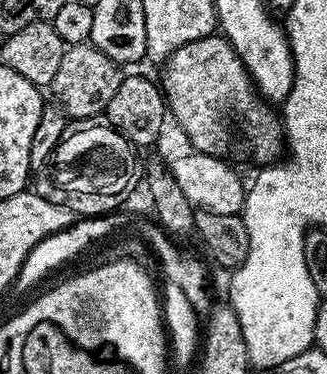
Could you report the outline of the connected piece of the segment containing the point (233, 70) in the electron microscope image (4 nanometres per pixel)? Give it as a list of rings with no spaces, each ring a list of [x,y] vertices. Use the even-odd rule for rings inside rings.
[[[214,33],[175,49],[163,70],[165,76],[159,83],[168,114],[181,122],[186,137],[193,142],[194,152],[224,156],[229,134],[234,131],[241,135],[257,165],[272,165],[282,158],[287,147],[282,116],[278,112],[276,115],[276,110],[257,94],[253,78],[224,35]]]

